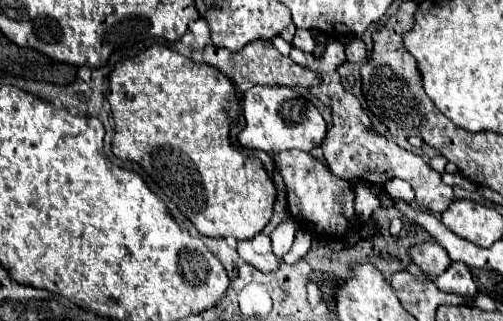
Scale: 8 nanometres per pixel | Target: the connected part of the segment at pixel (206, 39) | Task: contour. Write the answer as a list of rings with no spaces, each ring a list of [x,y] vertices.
[[[196,19],[192,25],[190,25],[190,31],[194,33],[194,43],[192,43],[192,49],[194,53],[202,53],[204,45],[210,45],[212,39],[210,39],[210,29],[208,29],[208,23],[204,23],[204,19]]]

